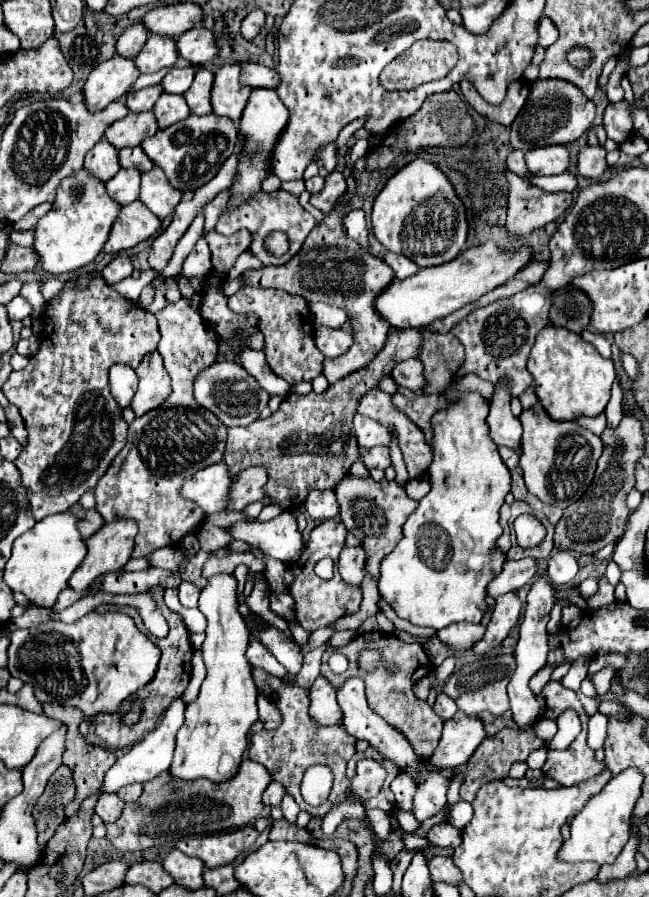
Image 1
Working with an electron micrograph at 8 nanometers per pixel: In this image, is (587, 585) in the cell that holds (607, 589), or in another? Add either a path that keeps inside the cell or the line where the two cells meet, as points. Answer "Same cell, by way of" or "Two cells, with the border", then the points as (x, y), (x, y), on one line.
Two cells, with the border (589, 602), (591, 601), (592, 597), (594, 597), (594, 595), (597, 593), (599, 579)

